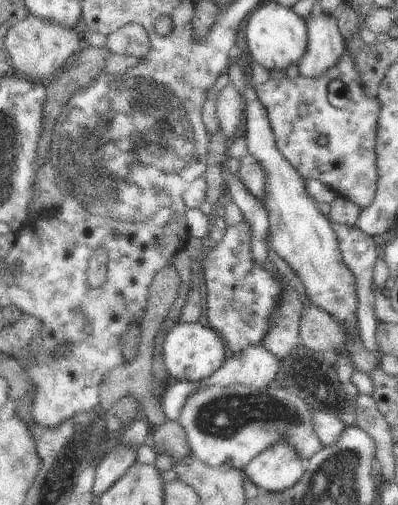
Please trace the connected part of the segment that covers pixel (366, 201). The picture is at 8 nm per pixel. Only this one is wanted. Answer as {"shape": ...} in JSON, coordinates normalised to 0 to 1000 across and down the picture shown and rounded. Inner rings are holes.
{"shape":[[[872,97],[849,127],[807,152],[754,147],[736,158],[678,154],[643,176],[676,214],[698,289],[769,356],[802,356],[912,414],[945,396],[945,271],[957,210],[947,194],[930,194],[917,184],[894,123]],[[834,158],[857,158],[879,186],[879,198],[862,214],[844,214],[824,200],[824,166]]]}

